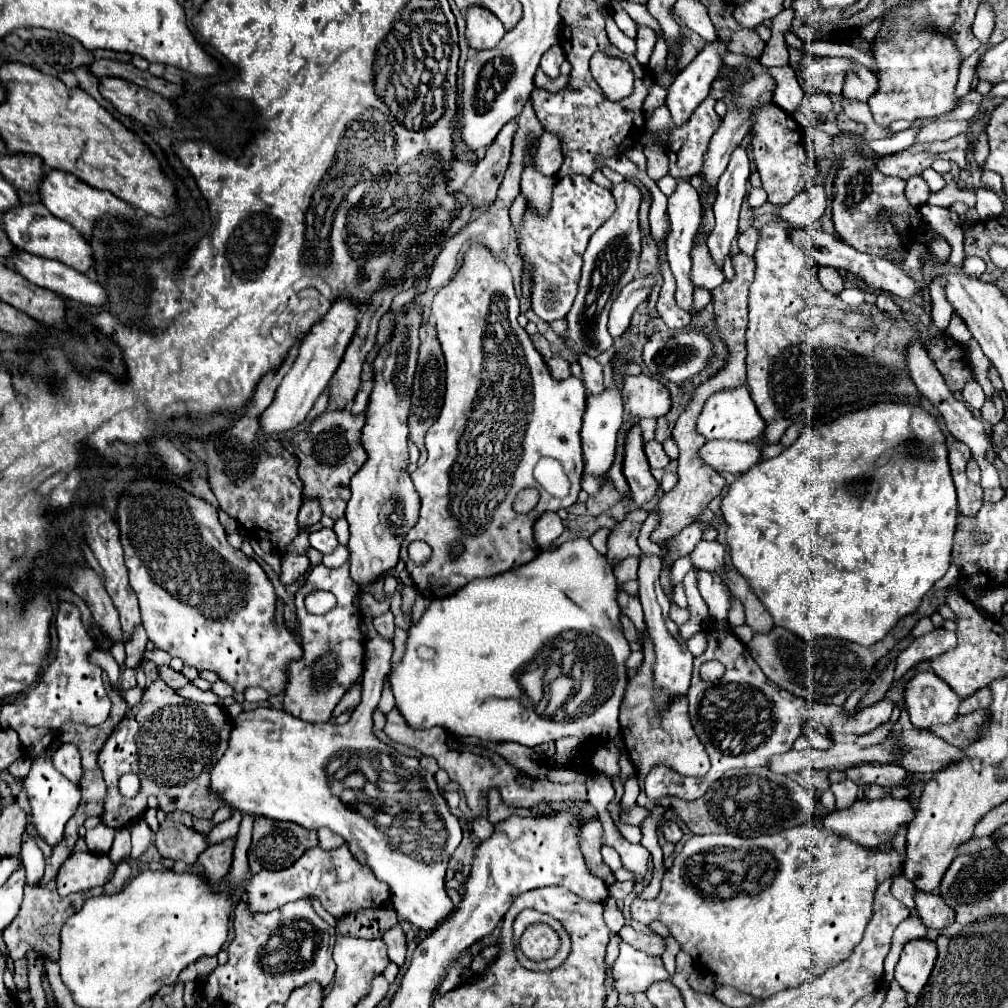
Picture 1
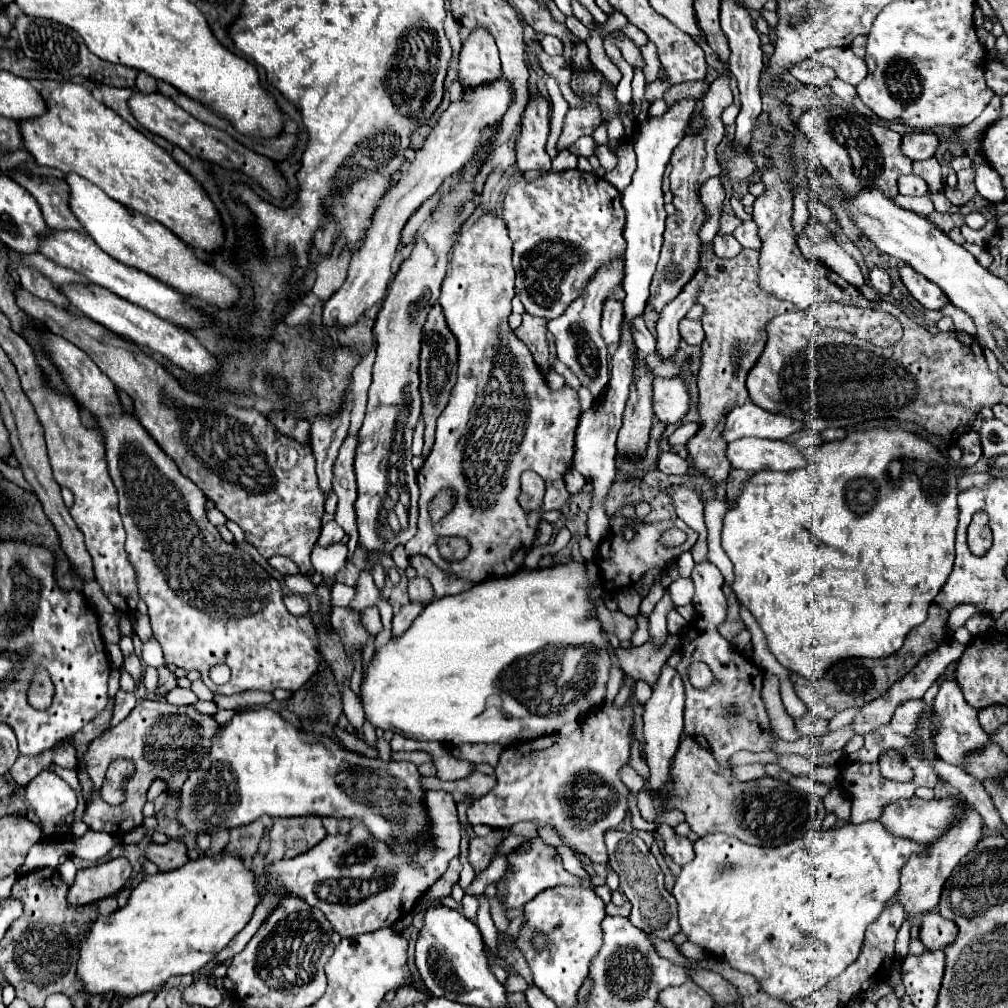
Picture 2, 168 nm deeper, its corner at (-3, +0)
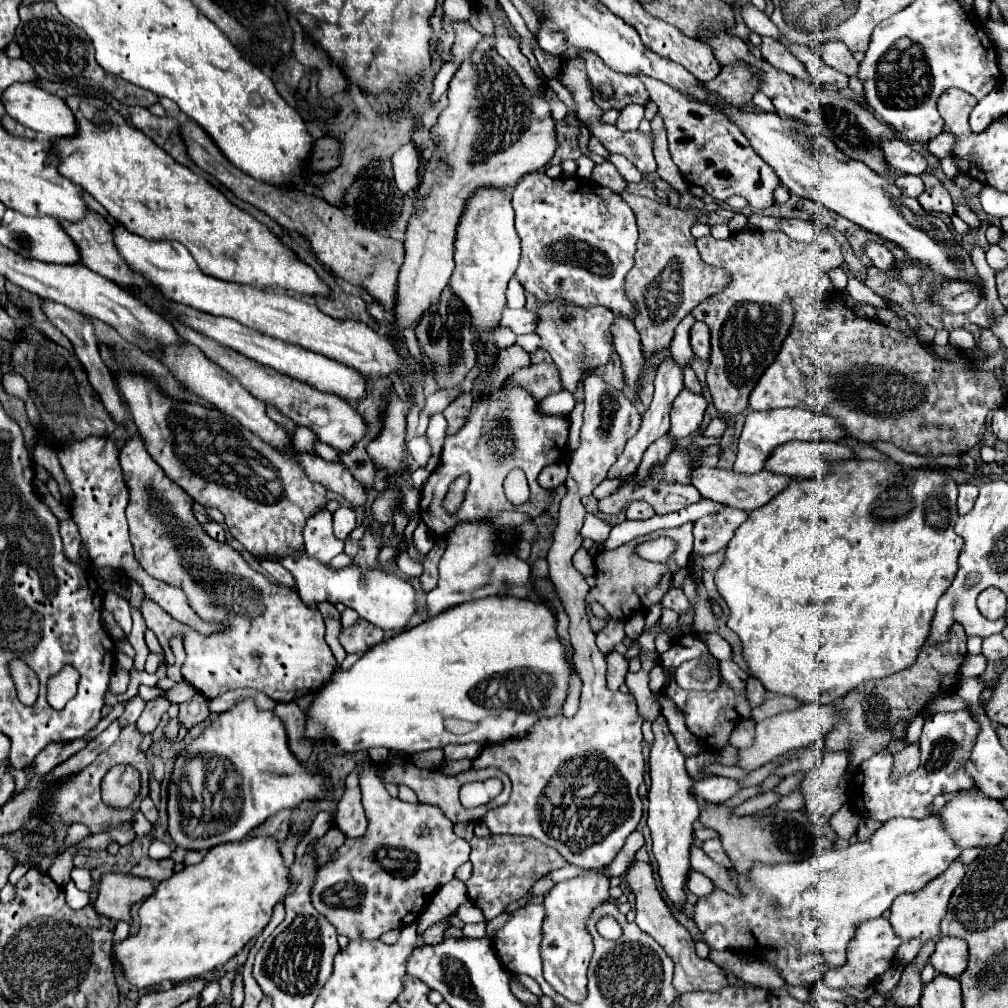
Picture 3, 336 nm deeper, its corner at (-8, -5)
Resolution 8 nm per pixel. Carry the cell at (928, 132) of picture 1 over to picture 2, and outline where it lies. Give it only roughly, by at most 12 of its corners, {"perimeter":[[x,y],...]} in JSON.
{"perimeter":[[931,132],[905,134],[903,156],[931,158],[939,138]]}

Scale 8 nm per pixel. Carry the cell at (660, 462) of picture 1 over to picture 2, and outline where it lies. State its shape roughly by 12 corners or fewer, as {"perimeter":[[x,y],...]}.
{"perimeter":[[667,452],[659,458],[659,470],[683,476],[689,462]]}

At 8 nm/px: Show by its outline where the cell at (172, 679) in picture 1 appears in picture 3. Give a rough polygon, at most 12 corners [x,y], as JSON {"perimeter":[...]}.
{"perimeter":[[166,697],[146,703],[138,731],[152,733],[168,711],[170,701]]}

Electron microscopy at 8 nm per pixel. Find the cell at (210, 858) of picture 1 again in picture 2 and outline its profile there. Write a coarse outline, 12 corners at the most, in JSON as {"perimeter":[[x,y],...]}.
{"perimeter":[[261,820],[231,830],[227,852],[245,860],[257,852],[265,834]]}

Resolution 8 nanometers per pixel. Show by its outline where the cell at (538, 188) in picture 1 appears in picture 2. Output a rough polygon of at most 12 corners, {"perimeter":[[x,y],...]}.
{"perimeter":[[529,94],[519,168],[549,172],[549,102]]}

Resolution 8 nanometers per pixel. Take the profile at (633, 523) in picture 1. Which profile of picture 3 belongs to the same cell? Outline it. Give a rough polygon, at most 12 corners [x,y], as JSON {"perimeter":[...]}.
{"perimeter":[[634,501],[626,509],[628,519],[654,517],[652,505]]}

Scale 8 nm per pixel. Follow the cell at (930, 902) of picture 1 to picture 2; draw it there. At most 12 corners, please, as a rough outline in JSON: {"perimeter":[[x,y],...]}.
{"perimeter":[[939,912],[921,918],[921,942],[943,950],[957,938],[957,926]]}

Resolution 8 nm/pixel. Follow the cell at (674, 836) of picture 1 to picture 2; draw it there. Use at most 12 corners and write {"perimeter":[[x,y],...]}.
{"perimeter":[[659,824],[665,852],[677,866],[695,858],[689,838],[677,836],[671,826]]}

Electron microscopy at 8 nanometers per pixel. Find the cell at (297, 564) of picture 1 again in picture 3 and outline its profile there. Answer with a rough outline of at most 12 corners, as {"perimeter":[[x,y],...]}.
{"perimeter":[[262,561],[274,583],[294,587],[296,579],[280,563]]}

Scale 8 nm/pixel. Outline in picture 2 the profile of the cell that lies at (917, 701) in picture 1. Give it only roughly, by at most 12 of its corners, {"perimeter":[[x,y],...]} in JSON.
{"perimeter":[[955,680],[935,698],[935,750],[953,766],[989,744]]}

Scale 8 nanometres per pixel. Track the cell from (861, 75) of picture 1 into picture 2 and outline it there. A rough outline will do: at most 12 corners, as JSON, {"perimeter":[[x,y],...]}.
{"perimeter":[[827,48],[817,62],[857,86],[867,76],[863,58],[851,48]]}

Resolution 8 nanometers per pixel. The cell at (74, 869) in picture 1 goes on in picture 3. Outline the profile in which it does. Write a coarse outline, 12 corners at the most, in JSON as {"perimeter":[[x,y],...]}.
{"perimeter":[[104,873],[94,909],[128,921],[136,901],[154,891],[150,879]]}

